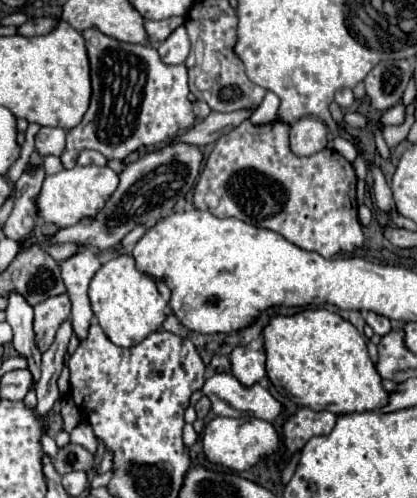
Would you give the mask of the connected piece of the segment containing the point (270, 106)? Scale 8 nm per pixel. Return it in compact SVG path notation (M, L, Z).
M267 92L267 96L261 102L261 106L251 114L249 120L253 124L269 124L269 122L275 120L277 108L279 108L279 98L273 92Z

